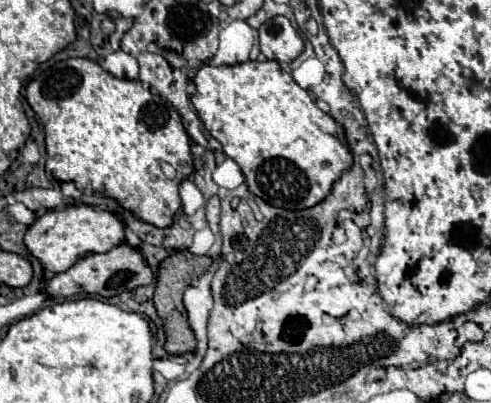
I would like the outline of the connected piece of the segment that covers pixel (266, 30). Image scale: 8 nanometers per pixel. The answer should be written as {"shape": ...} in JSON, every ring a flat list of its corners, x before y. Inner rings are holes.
{"shape":[[286,17,268,19,258,29,258,37,262,55,266,59,276,59,278,63,292,63,304,51,304,41,300,33]]}

